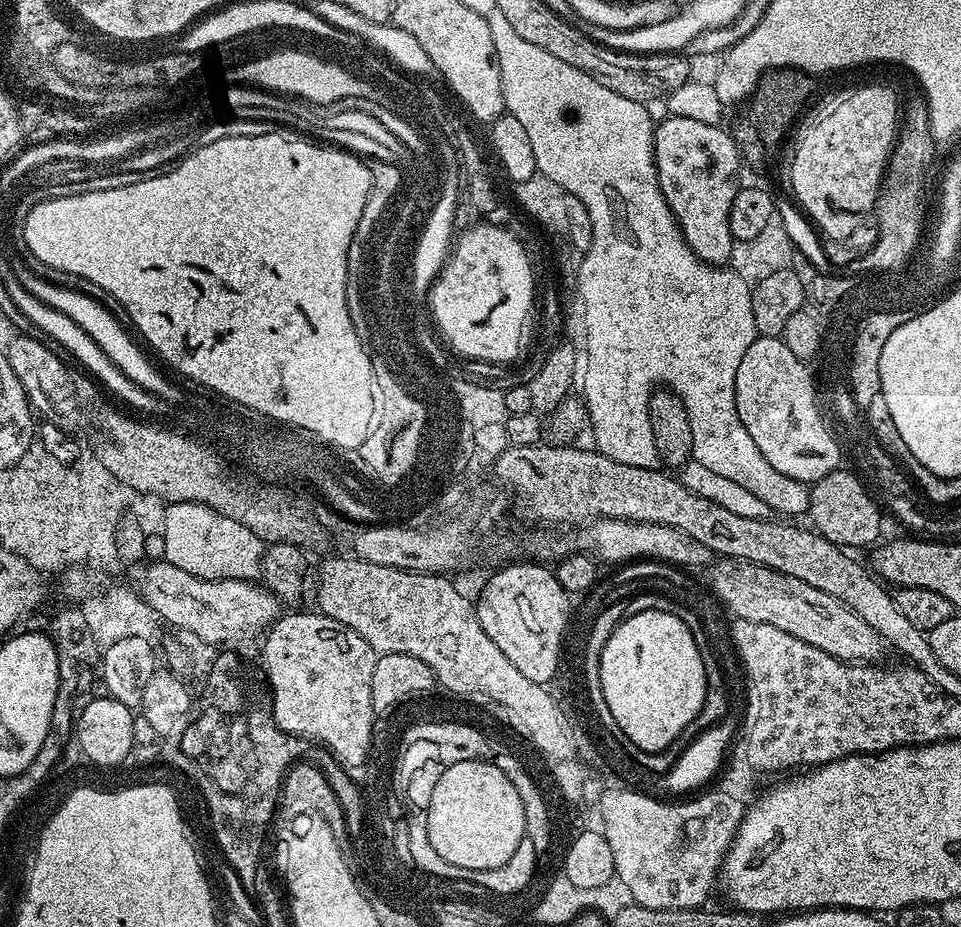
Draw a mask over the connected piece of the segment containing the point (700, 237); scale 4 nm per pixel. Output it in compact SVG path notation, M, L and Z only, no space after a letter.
M668 114L665 120L655 125L652 138L652 158L656 161L656 177L660 183L660 193L670 206L673 218L680 227L684 241L699 260L713 266L724 266L729 263L733 246L730 234L730 206L736 197L738 183L736 175L742 169L740 152L736 149L736 141L727 131L707 124L707 119L697 118L692 114Z

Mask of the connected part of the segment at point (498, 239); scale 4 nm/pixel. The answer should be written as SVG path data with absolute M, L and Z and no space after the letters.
M479 222L472 227L465 227L460 233L461 236L455 237L454 243L450 248L450 255L447 257L446 263L440 269L438 278L433 281L431 286L436 290L436 317L440 324L444 324L446 330L445 341L450 345L453 344L458 351L464 356L469 356L472 360L489 360L492 364L504 364L507 360L512 360L520 352L520 339L524 336L524 323L528 320L528 315L532 312L532 299L537 299L538 288L536 292L537 275L529 269L529 257L524 249L524 244L511 227L499 228L496 224L486 224L487 222Z

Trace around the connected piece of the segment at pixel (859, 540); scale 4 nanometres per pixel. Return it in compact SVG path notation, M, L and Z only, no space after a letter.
M841 466L835 472L826 474L826 478L811 485L807 515L812 516L811 527L820 535L845 550L856 550L852 548L864 548L872 543L875 545L881 539L879 536L882 508L876 500L877 505L872 501L873 493L866 487L865 481L855 471L847 472L846 468Z

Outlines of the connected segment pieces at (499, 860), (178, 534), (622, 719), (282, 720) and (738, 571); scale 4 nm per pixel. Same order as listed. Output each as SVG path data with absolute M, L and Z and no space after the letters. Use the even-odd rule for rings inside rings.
M487 760L458 762L438 778L434 798L428 807L428 837L430 846L454 866L472 871L488 871L510 862L511 855L523 845L524 814L522 798L510 782L507 771L499 763Z
M172 502L164 509L168 533L162 537L163 559L203 580L250 580L260 576L265 545L242 522L205 504Z
M660 606L648 608L645 612L632 612L615 627L598 652L603 705L609 708L621 727L621 735L626 735L630 744L647 752L657 752L670 746L678 734L689 731L695 725L697 714L704 709L708 679L700 645L685 622L672 613L664 613Z
M319 611L292 612L281 615L276 623L267 629L264 640L264 662L262 669L268 678L268 687L272 689L272 713L283 732L319 742L322 738L332 742L338 750L348 750L348 704L350 712L364 716L372 711L370 702L370 682L374 682L374 666L377 653L373 652L361 636L350 626L334 622L334 618L321 616ZM340 714L340 726L334 722Z
M727 558L713 559L707 572L712 583L711 595L725 603L734 617L778 626L778 630L786 630L786 634L794 634L794 638L802 638L802 642L810 642L810 646L818 646L839 660L876 662L886 652L885 642L874 626L858 618L858 614L838 602L838 598L830 598L826 590L817 590L802 582L802 578L790 578L778 570L749 560Z

